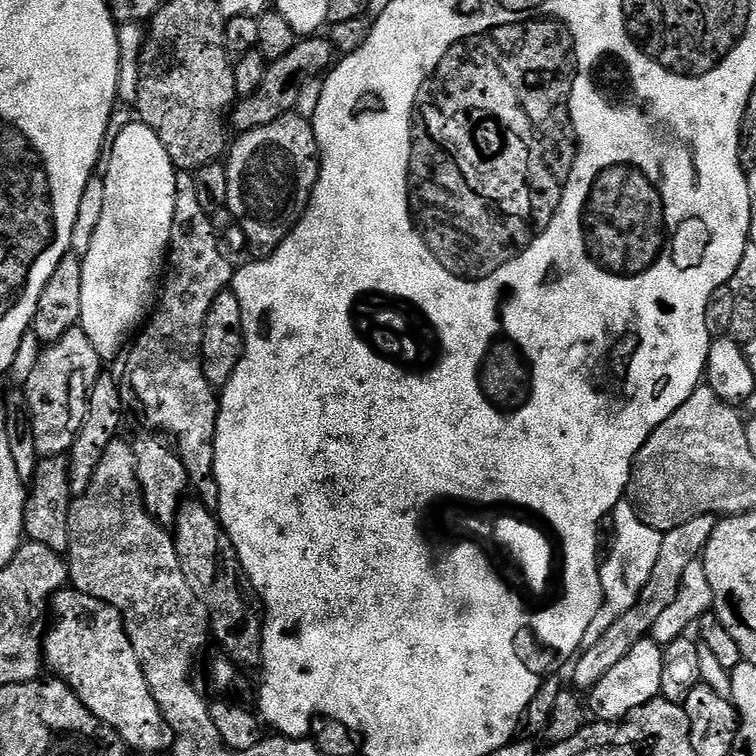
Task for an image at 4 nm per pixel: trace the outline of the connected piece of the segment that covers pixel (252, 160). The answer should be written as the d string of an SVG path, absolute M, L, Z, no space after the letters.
M289 114L270 122L270 126L258 126L235 137L226 156L228 170L228 202L235 223L240 224L244 236L256 248L271 250L277 248L294 230L308 208L314 186L320 173L320 147L312 129L311 119Z

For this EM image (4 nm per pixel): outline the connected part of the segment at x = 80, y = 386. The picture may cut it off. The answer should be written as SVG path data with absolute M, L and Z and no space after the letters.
M78 326L66 330L66 334L62 334L62 338L58 338L58 342L47 345L41 351L38 366L34 366L34 370L30 370L22 391L28 398L28 414L32 418L34 446L38 446L38 454L42 458L63 456L74 446L74 438L88 413L88 396L92 393L94 382L102 375L100 367L102 367L102 361L98 350L94 350L90 338L86 338L86 334Z

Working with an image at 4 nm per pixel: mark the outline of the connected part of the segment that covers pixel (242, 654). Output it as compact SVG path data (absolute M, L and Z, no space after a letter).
M199 498L185 499L176 512L174 539L182 574L186 574L190 590L194 590L206 606L211 635L224 647L223 655L245 669L257 667L262 658L264 609L254 586L242 570L234 542L230 542L226 530L220 525L219 515L211 512Z

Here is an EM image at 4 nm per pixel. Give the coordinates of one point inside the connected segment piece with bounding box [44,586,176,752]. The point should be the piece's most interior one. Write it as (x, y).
(86, 643)

